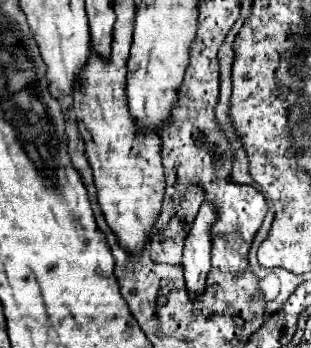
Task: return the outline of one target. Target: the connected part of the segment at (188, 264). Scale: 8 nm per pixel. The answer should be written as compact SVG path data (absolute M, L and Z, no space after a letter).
M208 202L200 206L200 212L196 214L196 220L186 236L184 242L184 256L182 256L182 266L184 266L184 278L186 286L192 298L200 296L204 292L206 284L206 274L210 270L210 250L212 250L212 226L218 220L216 208Z

